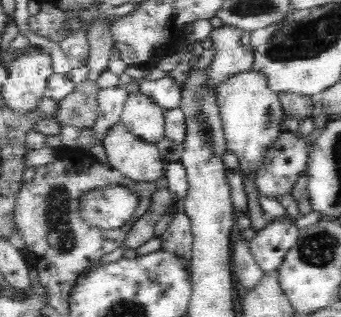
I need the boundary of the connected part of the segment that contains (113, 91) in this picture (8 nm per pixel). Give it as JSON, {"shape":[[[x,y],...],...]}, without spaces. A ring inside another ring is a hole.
{"shape":[[[125,84],[114,88],[99,89],[97,94],[98,115],[92,127],[99,142],[104,142],[112,126],[120,121],[128,95]]]}

